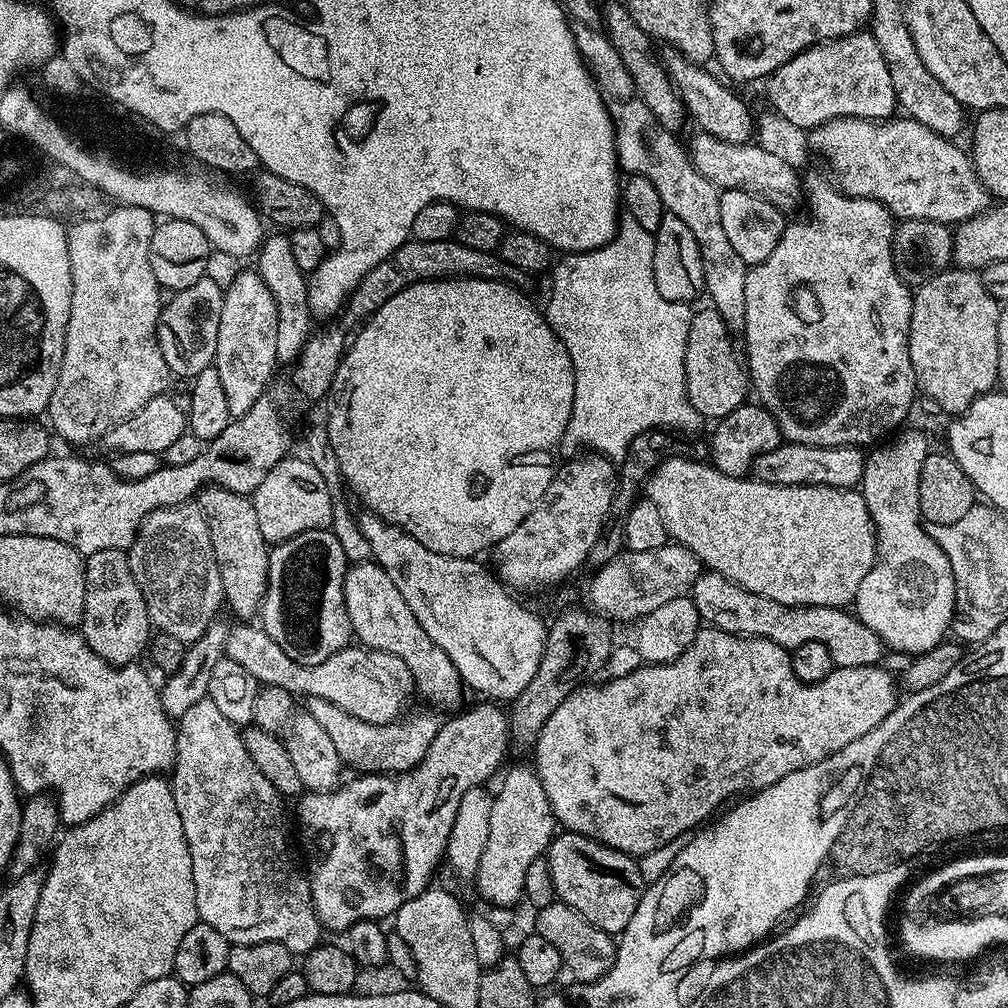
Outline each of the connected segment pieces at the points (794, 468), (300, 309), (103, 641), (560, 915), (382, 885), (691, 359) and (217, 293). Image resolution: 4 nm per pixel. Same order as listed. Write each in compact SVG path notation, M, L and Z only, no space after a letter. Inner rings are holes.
M782 442L774 450L758 454L752 462L751 475L767 484L821 484L835 488L856 488L864 477L866 456L859 447L815 448L805 444Z
M265 235L255 257L255 271L259 272L262 282L274 294L274 302L278 306L278 335L277 335L277 361L281 365L291 365L300 357L300 351L306 346L309 336L314 331L314 317L308 302L308 285L306 273L294 262L294 253L290 251L288 236Z
M125 549L98 550L87 553L84 561L86 574L86 606L84 618L78 628L84 640L102 658L111 664L131 664L145 655L150 643L150 621L146 610L146 598L134 582Z
M557 902L539 909L535 916L535 935L546 938L546 942L552 943L558 949L558 954L562 954L567 975L572 975L573 981L589 984L591 980L602 978L614 966L617 941L613 933L604 932L598 926L594 926L589 920L582 918L578 910L574 910L568 904Z
M480 702L477 708L472 708L469 712L465 710L457 711L447 721L441 723L438 734L434 742L430 742L430 750L426 750L426 758L418 766L414 766L408 772L397 772L395 774L360 774L347 784L341 783L330 792L309 792L305 791L299 797L300 805L296 808L296 816L300 819L300 828L304 831L304 836L308 839L308 868L307 877L312 895L312 905L316 911L316 916L320 919L321 925L332 932L347 933L354 922L362 920L383 921L383 916L395 917L396 912L403 904L410 902L418 894L422 894L433 883L432 875L436 872L436 867L445 859L447 842L454 827L454 820L458 813L458 804L462 801L462 796L471 787L487 785L488 779L500 768L500 763L504 760L504 755L509 755L510 741L508 739L508 717L503 707L492 702Z
M705 306L701 312L693 311L684 359L686 394L690 398L690 406L698 410L701 418L708 419L709 416L709 421L712 422L738 410L738 406L745 404L750 396L748 369L742 366L737 345L736 348L732 345L732 336L734 336L733 329L729 328L716 308Z
M205 275L194 282L194 286L186 286L186 290L181 292L172 292L169 297L160 309L160 320L156 324L156 343L162 350L162 358L166 358L169 373L173 377L191 378L215 365L224 288Z

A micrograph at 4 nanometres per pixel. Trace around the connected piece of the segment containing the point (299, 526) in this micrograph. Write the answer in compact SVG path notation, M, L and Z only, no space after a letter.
M295 454L289 455L258 486L251 497L254 514L258 514L258 530L269 545L281 544L284 540L294 538L306 530L328 528L332 523L332 506L334 497L330 495L321 474L305 458Z

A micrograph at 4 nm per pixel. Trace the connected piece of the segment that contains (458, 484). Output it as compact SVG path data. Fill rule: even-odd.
M473 276L445 278L442 280L423 280L406 286L390 302L386 302L376 312L363 321L360 333L351 337L344 357L340 359L334 382L330 389L330 401L326 425L330 443L338 458L343 483L364 503L367 511L380 516L387 524L397 524L409 532L426 550L451 556L479 557L479 552L495 549L506 534L511 534L542 502L546 486L556 477L558 459L562 452L564 431L570 422L574 402L574 366L566 346L548 325L548 318L539 307L535 308L511 283L503 280L483 280Z

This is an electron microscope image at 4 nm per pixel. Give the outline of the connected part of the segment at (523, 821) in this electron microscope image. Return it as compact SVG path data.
M528 765L508 771L499 792L493 795L488 840L474 879L489 905L510 908L523 899L527 867L547 851L555 832L555 816L535 769Z

